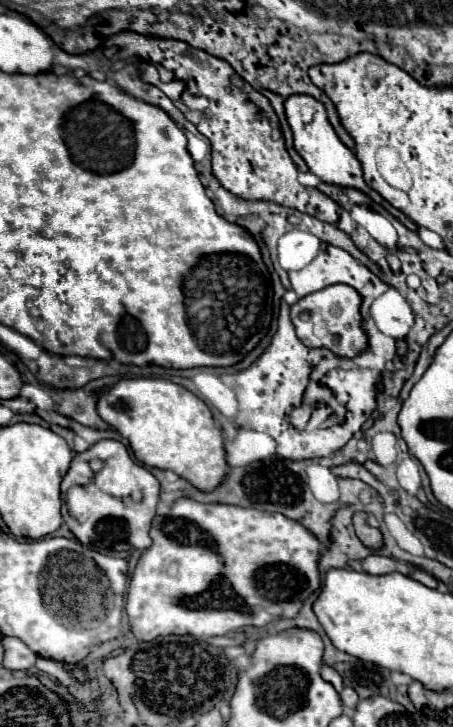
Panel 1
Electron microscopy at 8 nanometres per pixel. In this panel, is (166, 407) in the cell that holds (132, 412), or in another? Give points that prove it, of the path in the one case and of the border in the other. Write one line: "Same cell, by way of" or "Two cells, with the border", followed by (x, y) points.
Same cell, by way of (136, 408), (151, 396)

